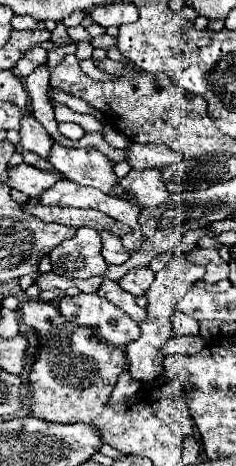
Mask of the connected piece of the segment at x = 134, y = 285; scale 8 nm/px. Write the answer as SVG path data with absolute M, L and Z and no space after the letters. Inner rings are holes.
M139 267L139 269L131 269L127 275L123 275L119 279L119 285L129 291L131 295L145 295L145 291L149 289L151 281L153 281L153 271L151 267Z

